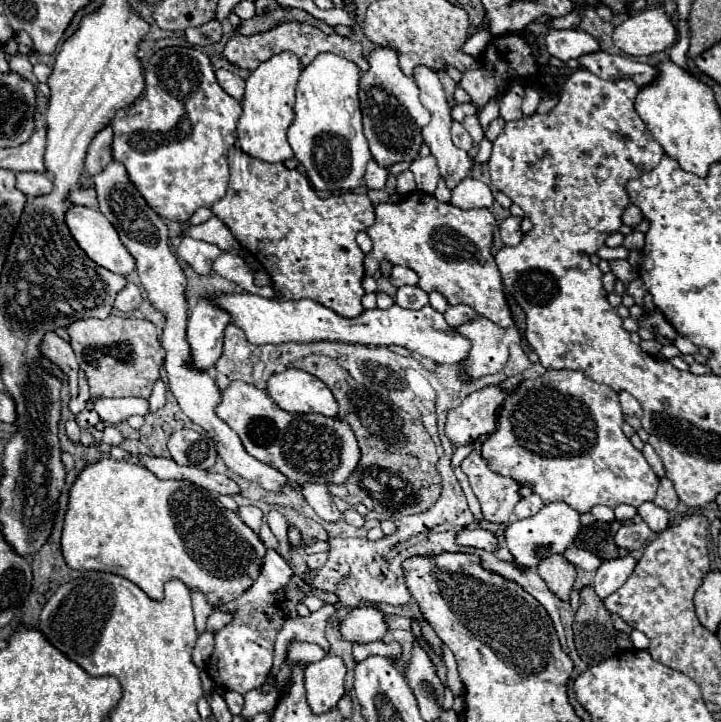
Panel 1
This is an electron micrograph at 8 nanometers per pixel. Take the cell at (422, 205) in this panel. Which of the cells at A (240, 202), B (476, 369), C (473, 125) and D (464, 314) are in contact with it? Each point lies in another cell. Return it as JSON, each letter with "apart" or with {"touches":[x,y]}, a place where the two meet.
{"A":{"touches":[373,219]},"B":{"touches":[492,321]},"C":"apart","D":{"touches":[466,305]}}

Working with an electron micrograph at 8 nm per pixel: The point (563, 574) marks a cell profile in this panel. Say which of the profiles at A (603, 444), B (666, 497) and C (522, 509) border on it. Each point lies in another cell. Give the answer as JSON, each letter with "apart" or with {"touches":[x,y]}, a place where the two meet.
{"A":"apart","B":"apart","C":"apart"}

